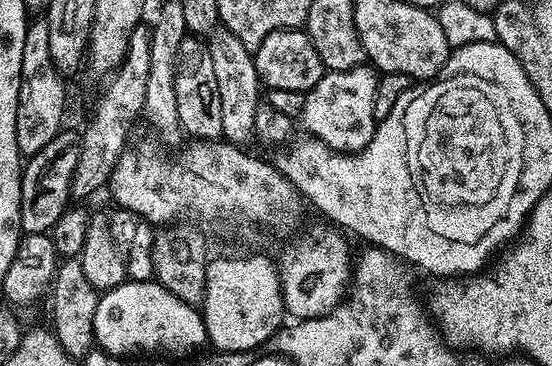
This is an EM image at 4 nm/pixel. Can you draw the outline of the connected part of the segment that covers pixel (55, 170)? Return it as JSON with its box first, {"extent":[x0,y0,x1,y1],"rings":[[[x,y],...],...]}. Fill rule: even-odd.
{"extent":[20,131,82,233],"rings":[[[77,131],[59,132],[44,150],[29,157],[22,170],[22,197],[20,198],[20,222],[23,233],[49,233],[60,217],[71,207],[72,174],[76,174],[76,162],[80,162],[80,146],[82,137]]]}

